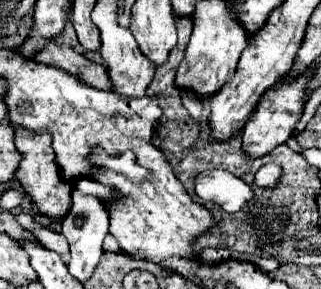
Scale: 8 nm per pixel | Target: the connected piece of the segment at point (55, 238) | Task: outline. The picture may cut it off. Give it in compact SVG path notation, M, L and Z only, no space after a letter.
M16 213L16 219L20 223L24 223L24 227L28 231L32 231L38 237L38 241L44 243L48 249L56 251L58 255L66 255L68 253L68 241L62 237L62 233L56 233L56 231L52 231L48 227L42 227L40 223L34 223L32 217L28 217L26 213Z

